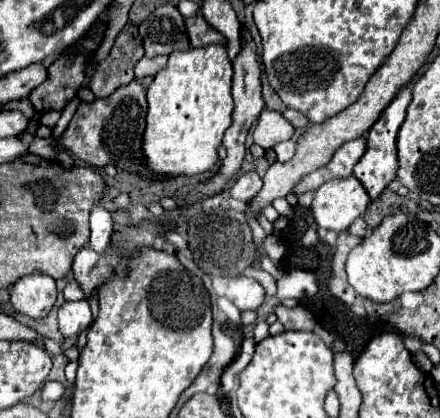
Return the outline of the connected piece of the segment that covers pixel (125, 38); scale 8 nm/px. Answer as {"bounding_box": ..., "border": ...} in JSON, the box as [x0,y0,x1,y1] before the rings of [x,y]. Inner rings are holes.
{"bounding_box":[89,25,143,97],"border":[[[125,25],[117,35],[111,53],[101,61],[89,81],[89,89],[95,97],[107,97],[117,87],[127,85],[135,79],[133,67],[143,57],[143,45],[137,31],[137,25]]]}

